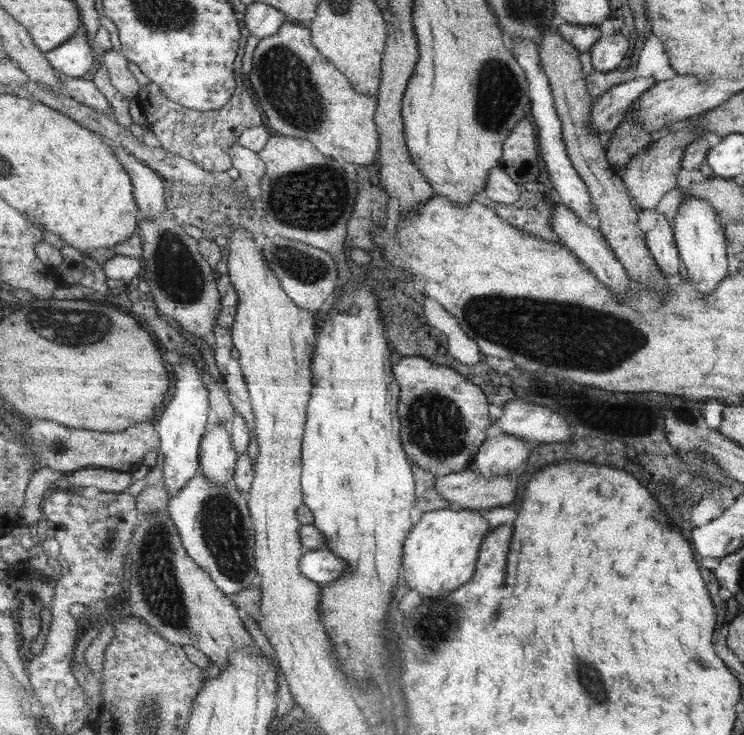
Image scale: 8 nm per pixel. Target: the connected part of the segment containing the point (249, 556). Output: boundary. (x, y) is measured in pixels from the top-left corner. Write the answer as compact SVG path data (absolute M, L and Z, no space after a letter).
M201 470L197 476L191 479L187 486L177 496L173 496L169 502L167 511L182 537L183 546L191 555L191 558L201 567L210 573L215 584L227 595L239 594L251 585L260 586L262 576L259 576L256 567L256 536L258 532L254 527L254 520L250 513L247 493L241 492L236 483L232 480L228 484L214 484Z

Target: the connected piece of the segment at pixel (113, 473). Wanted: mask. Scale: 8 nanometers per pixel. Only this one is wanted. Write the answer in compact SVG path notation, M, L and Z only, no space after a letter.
M84 468L65 474L72 490L95 486L101 492L121 493L126 492L135 481L131 473L105 468Z

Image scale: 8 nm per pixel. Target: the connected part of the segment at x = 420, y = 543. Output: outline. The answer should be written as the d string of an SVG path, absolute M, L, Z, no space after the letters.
M477 508L426 512L415 521L404 544L401 569L409 589L416 590L422 599L439 598L469 584L476 575L483 539L492 530L485 513Z

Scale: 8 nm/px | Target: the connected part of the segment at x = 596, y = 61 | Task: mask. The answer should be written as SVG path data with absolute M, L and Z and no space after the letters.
M621 33L602 35L590 52L594 70L611 72L619 69L621 62L629 58L632 44L633 41Z

